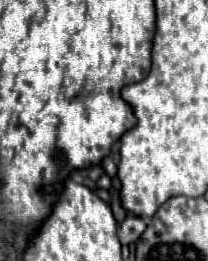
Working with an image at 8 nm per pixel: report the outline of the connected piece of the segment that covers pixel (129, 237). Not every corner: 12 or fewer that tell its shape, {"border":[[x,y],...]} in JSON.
{"border":[[128,215],[120,225],[120,241],[130,245],[140,239],[146,221]]}

